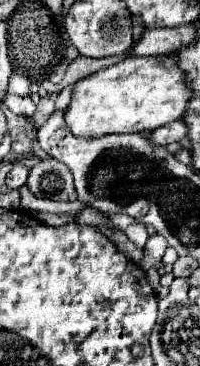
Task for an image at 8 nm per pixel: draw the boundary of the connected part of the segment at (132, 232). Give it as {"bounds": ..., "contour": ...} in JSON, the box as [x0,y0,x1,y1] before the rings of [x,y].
{"bounds":[125,223,147,249],"contour":[[[141,223],[129,225],[129,227],[125,229],[125,235],[127,235],[139,249],[143,249],[145,243],[147,243],[147,231],[145,231],[145,227],[143,227]]]}

